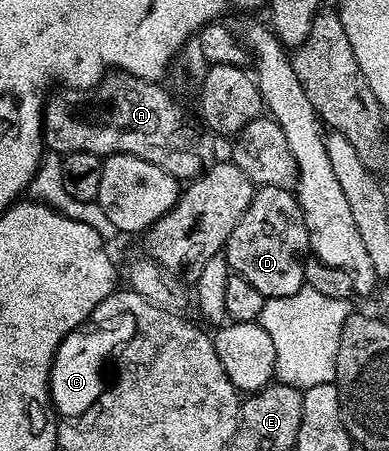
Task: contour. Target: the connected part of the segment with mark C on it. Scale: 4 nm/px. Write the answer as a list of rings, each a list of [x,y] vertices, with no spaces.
[[[107,320],[101,321],[100,326],[93,330],[81,328],[72,330],[64,337],[62,344],[56,349],[56,355],[52,361],[52,375],[48,377],[48,391],[52,397],[52,408],[61,419],[71,420],[80,418],[82,412],[86,412],[95,404],[106,389],[106,378],[104,382],[104,365],[115,359],[123,350],[124,345],[136,334],[136,326],[111,326]]]

